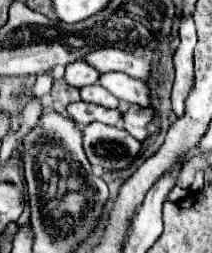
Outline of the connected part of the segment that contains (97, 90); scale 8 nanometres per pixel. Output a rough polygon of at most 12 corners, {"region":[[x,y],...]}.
{"region":[[102,85],[82,87],[80,97],[108,109],[120,101]]}

